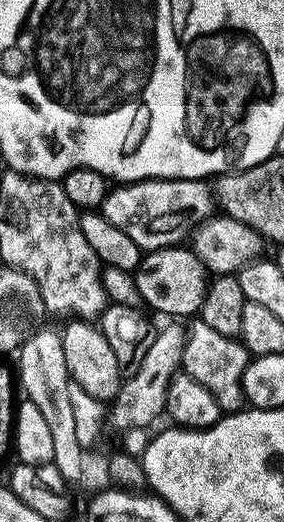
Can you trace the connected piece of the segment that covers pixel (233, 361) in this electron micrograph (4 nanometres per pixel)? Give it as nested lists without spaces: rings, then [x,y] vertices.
[[[202,319],[192,320],[188,325],[191,326],[185,329],[183,338],[182,372],[197,379],[197,383],[201,383],[201,387],[205,387],[205,391],[217,399],[224,414],[238,413],[245,405],[243,376],[249,360],[247,348],[242,340],[221,335],[221,331],[213,331],[213,327]]]

